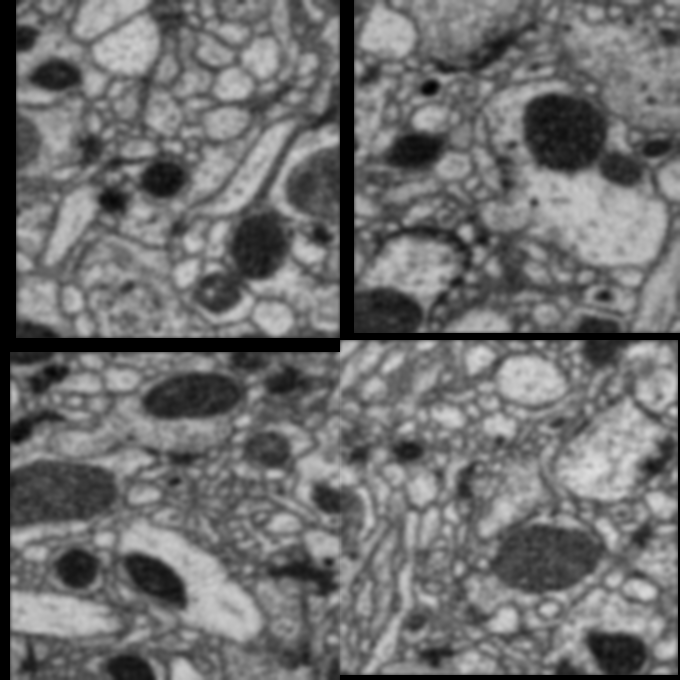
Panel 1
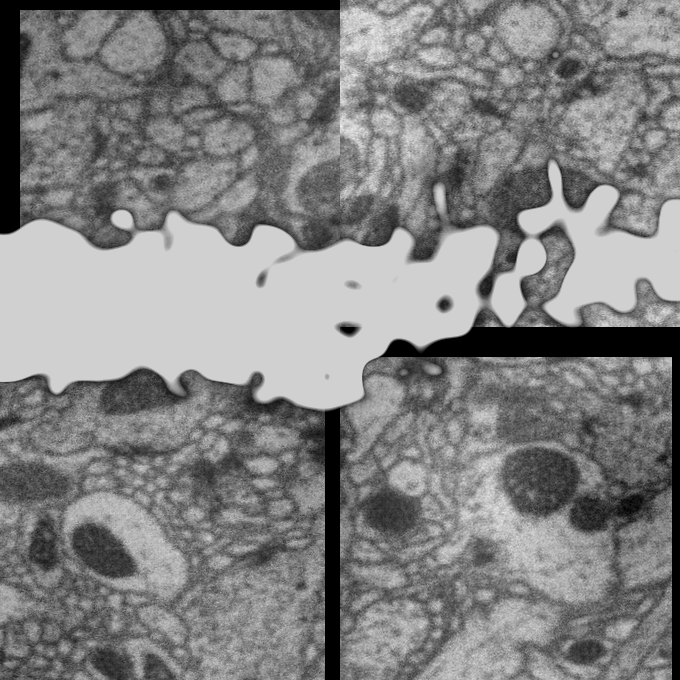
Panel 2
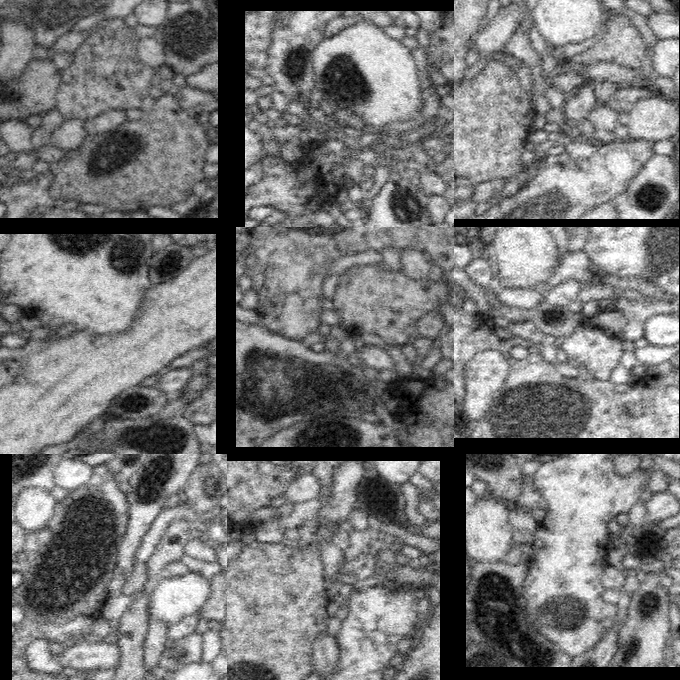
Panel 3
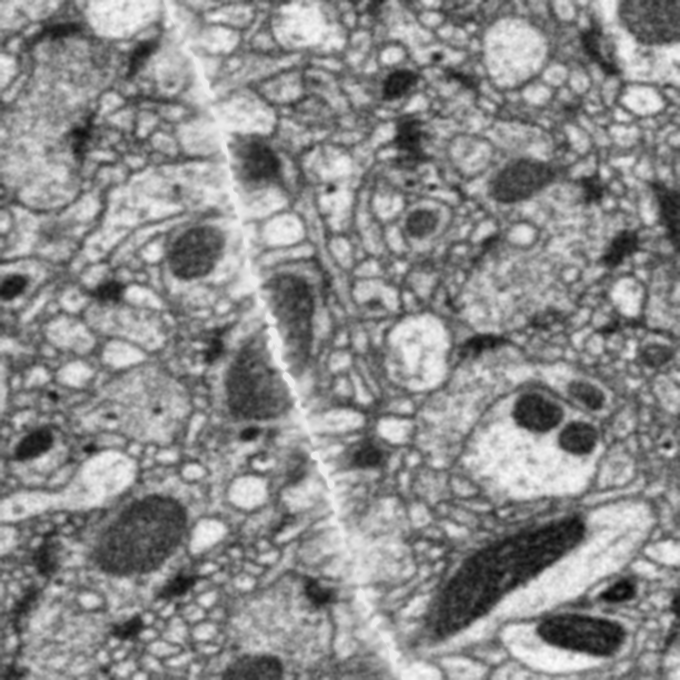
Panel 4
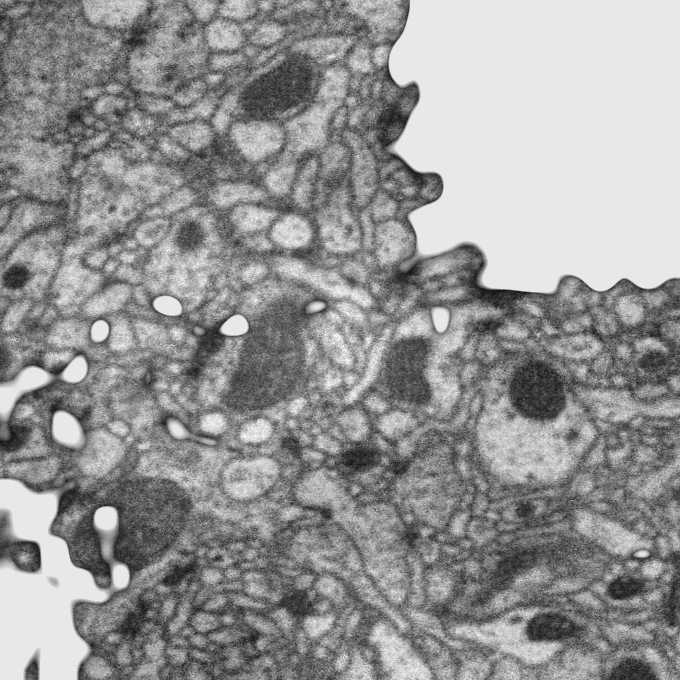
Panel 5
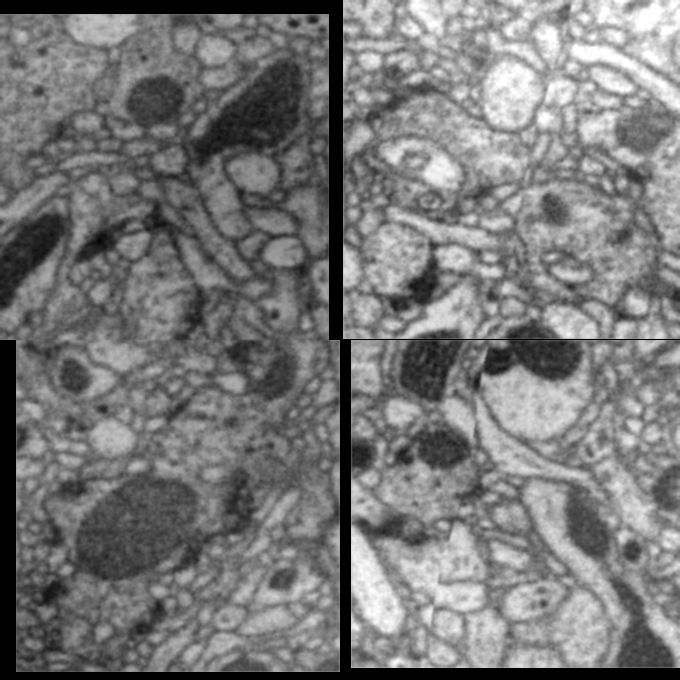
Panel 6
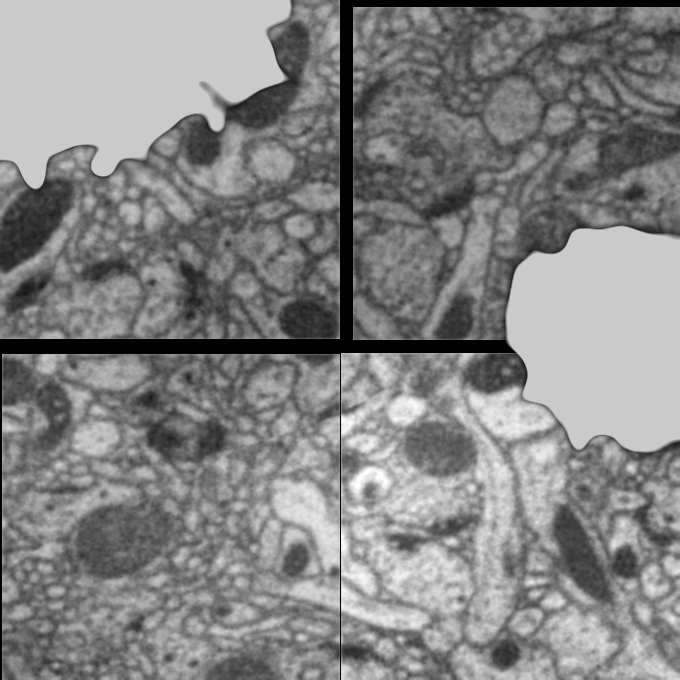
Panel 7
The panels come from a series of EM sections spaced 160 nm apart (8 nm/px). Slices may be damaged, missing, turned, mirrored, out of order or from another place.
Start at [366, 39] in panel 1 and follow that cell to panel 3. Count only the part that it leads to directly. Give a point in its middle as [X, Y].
[177, 599]

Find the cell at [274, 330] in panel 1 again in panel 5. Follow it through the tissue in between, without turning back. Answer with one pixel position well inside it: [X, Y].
[247, 219]

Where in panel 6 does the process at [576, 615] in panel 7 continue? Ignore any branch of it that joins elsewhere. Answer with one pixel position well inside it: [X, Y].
[581, 634]

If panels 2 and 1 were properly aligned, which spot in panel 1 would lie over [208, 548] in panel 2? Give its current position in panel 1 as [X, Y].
[232, 551]

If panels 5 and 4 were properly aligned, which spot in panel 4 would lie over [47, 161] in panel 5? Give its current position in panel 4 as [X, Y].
[50, 168]

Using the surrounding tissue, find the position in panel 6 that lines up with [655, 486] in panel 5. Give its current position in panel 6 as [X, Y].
[668, 463]

